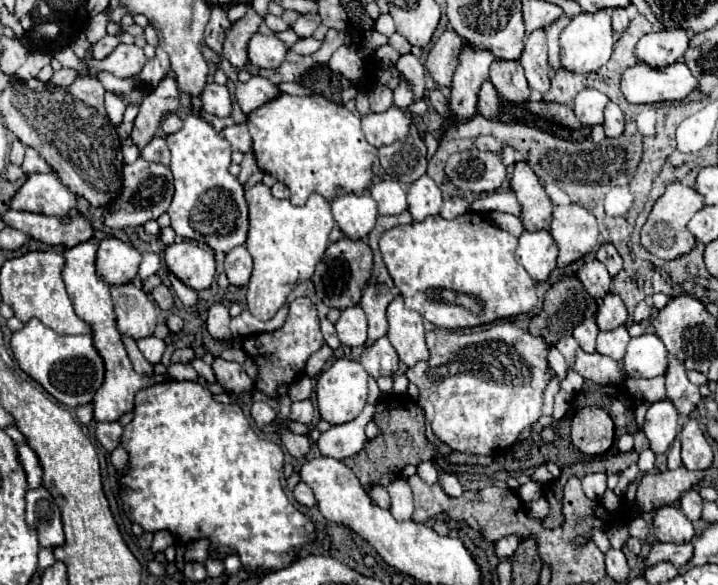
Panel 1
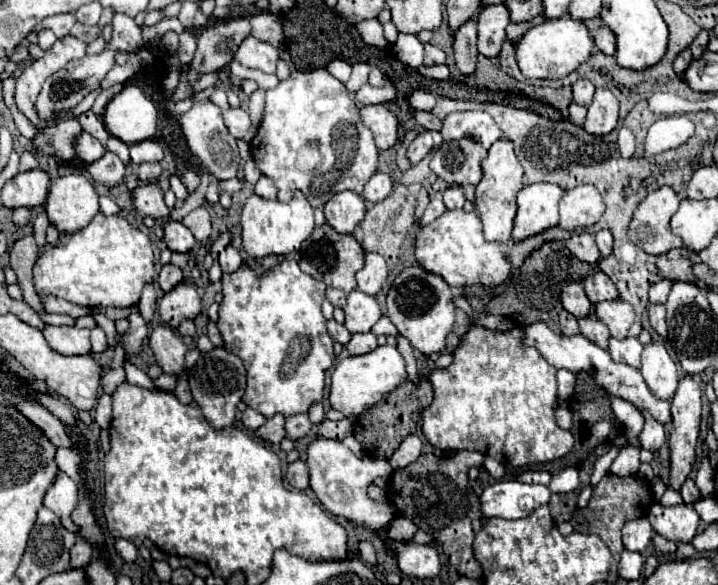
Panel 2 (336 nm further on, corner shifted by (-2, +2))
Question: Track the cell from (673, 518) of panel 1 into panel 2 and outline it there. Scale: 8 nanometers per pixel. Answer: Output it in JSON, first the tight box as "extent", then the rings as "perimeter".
{"extent":[648,504,700,542],"perimeter":[[[654,504],[648,510],[648,520],[650,520],[652,528],[666,540],[692,542],[692,538],[696,536],[700,516],[688,504],[668,506],[668,508]]]}

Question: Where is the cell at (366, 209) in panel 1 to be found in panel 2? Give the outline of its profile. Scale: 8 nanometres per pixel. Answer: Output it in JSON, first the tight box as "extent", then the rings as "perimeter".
{"extent":[324,192,364,234],"perimeter":[[[338,192],[324,204],[326,222],[340,234],[352,234],[364,212],[364,198],[354,192]]]}

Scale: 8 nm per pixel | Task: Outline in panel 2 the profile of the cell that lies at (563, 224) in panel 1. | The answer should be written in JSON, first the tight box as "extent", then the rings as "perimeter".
{"extent":[560,184,604,232],"perimeter":[[[584,184],[568,190],[560,200],[560,226],[574,232],[584,230],[600,220],[604,202],[596,186]]]}

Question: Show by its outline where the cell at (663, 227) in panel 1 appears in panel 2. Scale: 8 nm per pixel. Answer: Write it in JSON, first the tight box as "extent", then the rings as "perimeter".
{"extent":[630,186,682,254],"perimeter":[[[670,186],[650,192],[632,214],[630,240],[648,254],[666,254],[672,248],[682,248],[682,240],[670,230],[670,218],[678,204],[680,198]]]}

